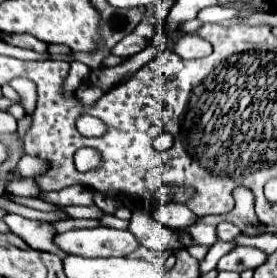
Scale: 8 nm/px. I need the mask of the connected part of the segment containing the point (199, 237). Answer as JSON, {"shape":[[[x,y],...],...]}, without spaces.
{"shape":[[[193,225],[189,227],[189,235],[193,237],[195,243],[201,243],[201,245],[213,245],[217,241],[213,225]]]}

